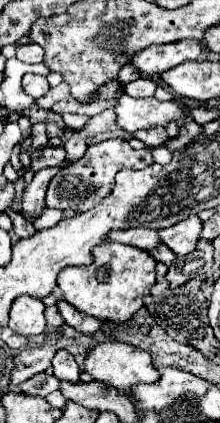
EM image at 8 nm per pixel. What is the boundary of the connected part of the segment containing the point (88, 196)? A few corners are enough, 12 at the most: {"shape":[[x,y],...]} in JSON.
{"shape":[[166,129],[144,131],[144,149],[108,139],[64,167],[46,207],[84,213],[114,189],[120,169],[154,163]]}

